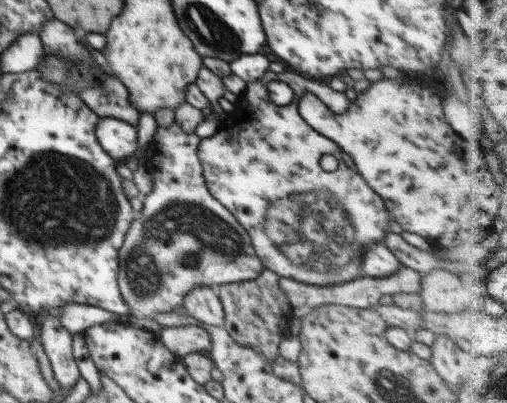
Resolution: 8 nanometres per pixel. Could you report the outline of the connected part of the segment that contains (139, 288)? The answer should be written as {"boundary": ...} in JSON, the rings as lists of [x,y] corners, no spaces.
{"boundary":[[[173,123],[167,128],[158,128],[152,138],[153,145],[155,150],[161,152],[163,156],[163,164],[159,168],[155,168],[153,173],[151,173],[153,180],[153,190],[150,194],[145,196],[143,205],[142,205],[142,214],[139,216],[139,219],[135,219],[130,229],[127,230],[126,238],[123,241],[122,249],[119,250],[118,260],[119,260],[119,272],[118,272],[118,283],[119,288],[124,298],[124,301],[130,306],[130,313],[137,318],[151,318],[153,314],[157,312],[169,312],[173,311],[175,308],[182,306],[184,298],[191,289],[195,287],[208,286],[216,287],[223,284],[234,284],[235,282],[243,282],[247,280],[255,280],[261,272],[263,272],[264,267],[261,263],[261,260],[255,253],[253,249],[251,237],[248,237],[248,233],[243,229],[243,226],[240,226],[236,219],[233,217],[233,214],[222,206],[212,195],[211,192],[207,189],[205,183],[205,177],[202,173],[202,165],[198,157],[198,146],[201,142],[201,137],[195,133],[187,134],[177,123]]]}

